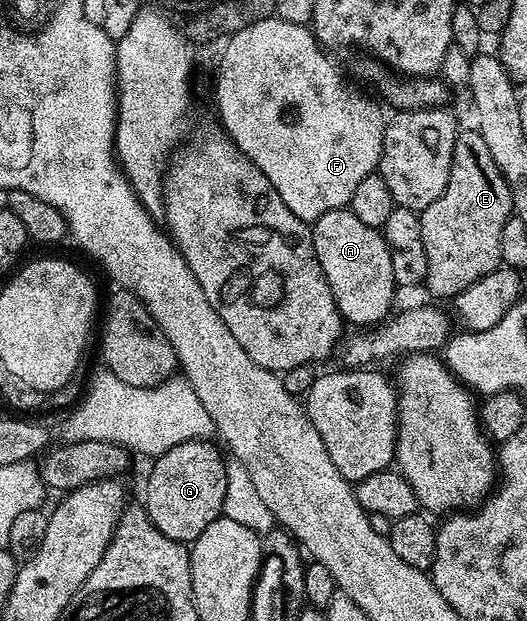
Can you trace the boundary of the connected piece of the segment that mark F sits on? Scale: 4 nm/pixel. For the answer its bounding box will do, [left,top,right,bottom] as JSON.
[214,16,387,224]

